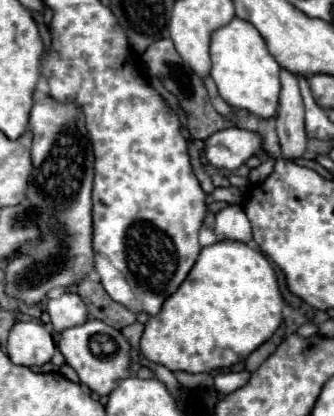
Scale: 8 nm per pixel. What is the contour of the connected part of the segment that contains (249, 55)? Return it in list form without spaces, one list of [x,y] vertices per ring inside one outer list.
[[[234,16],[228,24],[216,28],[210,36],[210,74],[220,96],[234,108],[242,106],[260,118],[272,118],[278,110],[278,62],[268,52],[260,32],[248,22]]]

